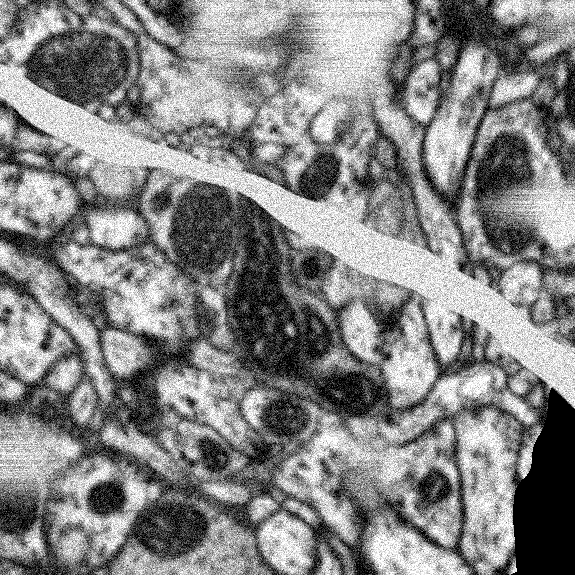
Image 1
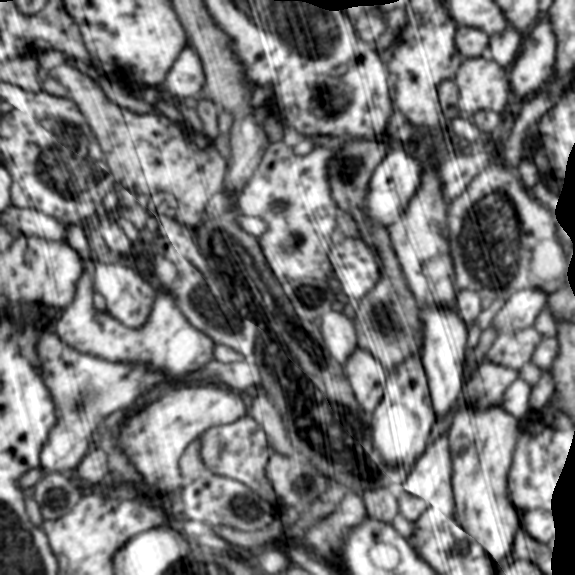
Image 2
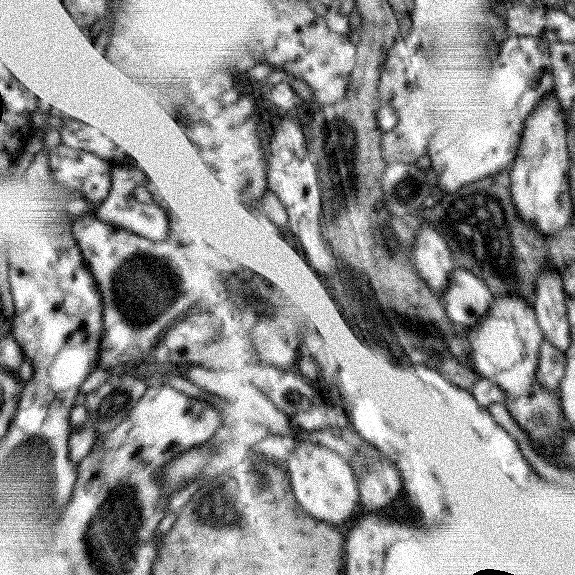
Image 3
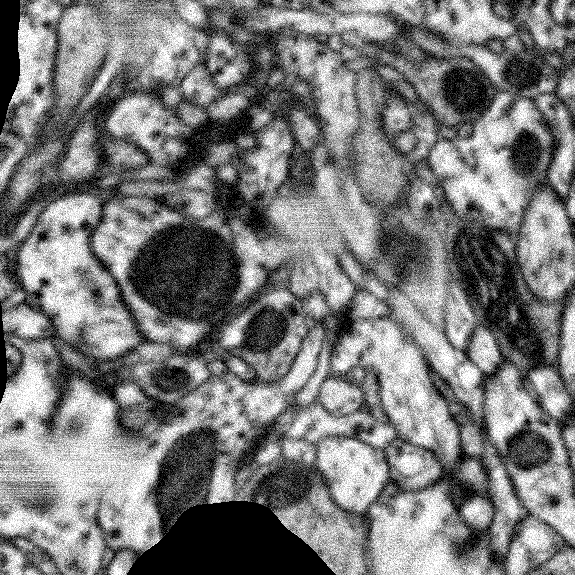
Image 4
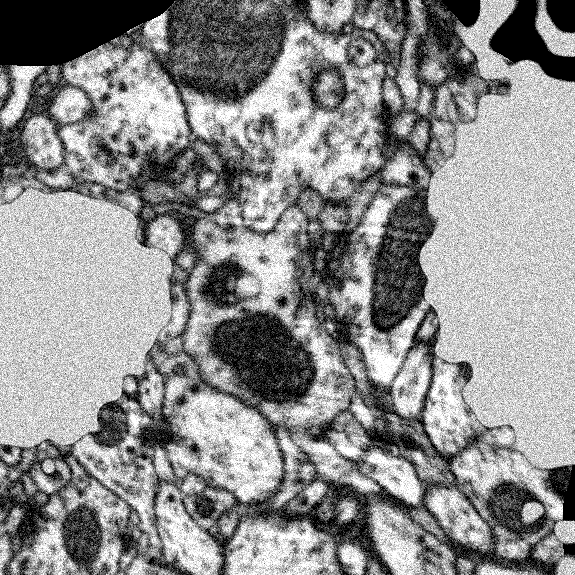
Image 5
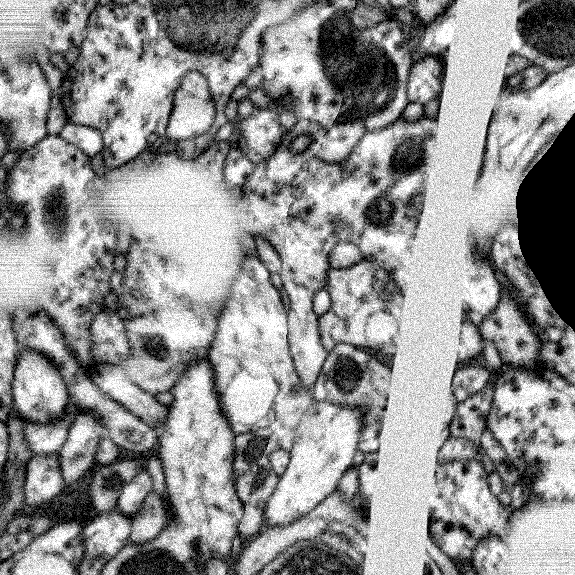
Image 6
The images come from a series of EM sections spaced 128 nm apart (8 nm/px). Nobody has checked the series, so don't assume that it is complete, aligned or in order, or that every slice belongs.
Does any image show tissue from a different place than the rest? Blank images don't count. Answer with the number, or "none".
none

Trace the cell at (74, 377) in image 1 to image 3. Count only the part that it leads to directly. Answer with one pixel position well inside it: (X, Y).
(144, 284)

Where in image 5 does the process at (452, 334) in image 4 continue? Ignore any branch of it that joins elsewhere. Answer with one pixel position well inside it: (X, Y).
(345, 433)

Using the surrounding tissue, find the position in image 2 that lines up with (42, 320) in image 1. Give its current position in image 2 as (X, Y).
(52, 412)

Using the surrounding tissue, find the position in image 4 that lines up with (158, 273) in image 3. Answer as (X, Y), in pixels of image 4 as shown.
(203, 264)

